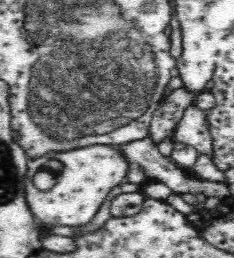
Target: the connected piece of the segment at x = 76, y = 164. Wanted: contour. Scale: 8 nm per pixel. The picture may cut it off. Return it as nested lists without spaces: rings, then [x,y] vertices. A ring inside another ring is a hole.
[[[90,145],[83,146],[83,149],[77,151],[63,151],[63,153],[55,152],[51,155],[45,155],[41,159],[33,159],[29,165],[29,171],[37,171],[37,169],[45,169],[49,161],[61,161],[61,171],[59,171],[59,183],[57,189],[53,187],[51,191],[37,191],[31,183],[29,183],[29,173],[27,173],[27,183],[25,183],[25,193],[27,193],[27,203],[31,207],[31,211],[35,213],[35,217],[43,223],[43,225],[73,225],[78,226],[87,224],[92,221],[96,213],[101,207],[101,203],[105,201],[107,193],[125,181],[129,171],[129,158],[125,156],[125,152],[121,148],[114,145]]]

